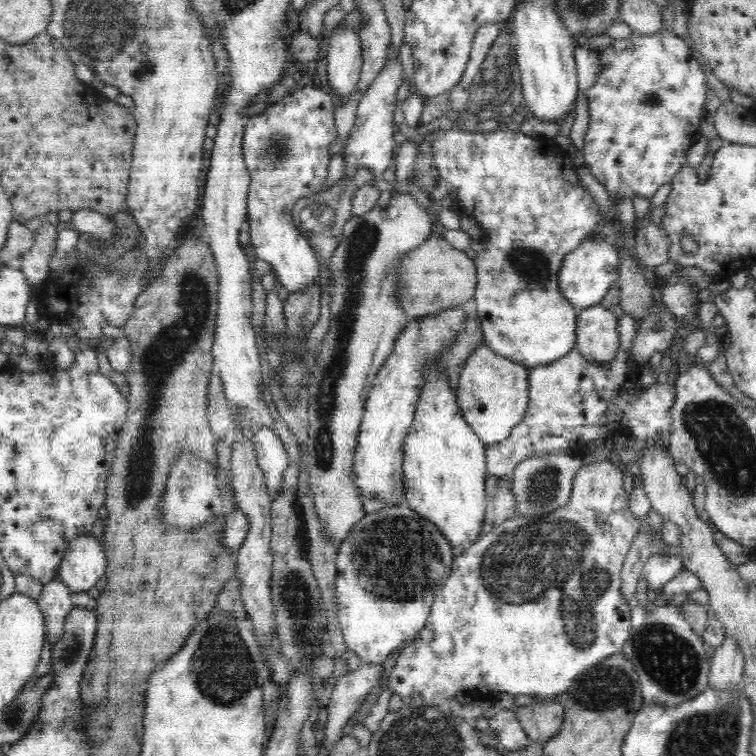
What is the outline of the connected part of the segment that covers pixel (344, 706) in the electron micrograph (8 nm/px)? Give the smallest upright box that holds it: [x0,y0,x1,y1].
[322,662,384,754]

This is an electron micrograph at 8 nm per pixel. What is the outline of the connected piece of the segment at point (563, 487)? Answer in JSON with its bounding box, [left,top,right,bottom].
[512,452,582,516]

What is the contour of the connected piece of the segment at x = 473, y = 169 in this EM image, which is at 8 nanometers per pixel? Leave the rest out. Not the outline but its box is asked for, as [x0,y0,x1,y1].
[426,123,602,368]

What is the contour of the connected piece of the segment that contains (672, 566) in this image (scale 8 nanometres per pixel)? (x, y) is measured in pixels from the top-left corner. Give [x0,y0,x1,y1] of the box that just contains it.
[641,552,683,592]

